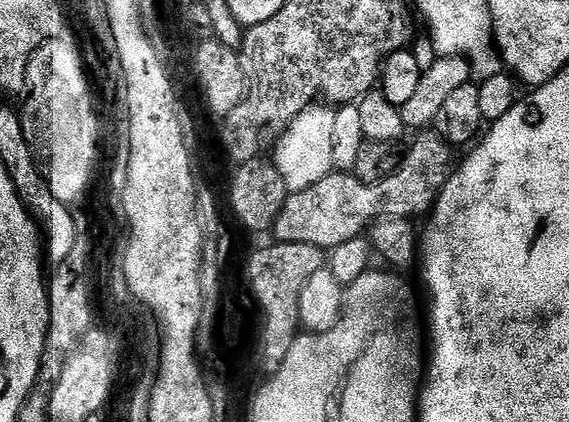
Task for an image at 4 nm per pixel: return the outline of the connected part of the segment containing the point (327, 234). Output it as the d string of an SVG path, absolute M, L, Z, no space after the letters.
M421 132L416 135L413 147L402 157L399 168L387 180L367 184L359 180L352 172L332 172L318 183L311 184L303 191L290 193L285 199L283 208L276 211L277 223L273 226L273 238L287 244L315 244L326 252L332 252L337 246L345 244L347 240L362 237L372 227L373 223L382 218L416 219L416 214L428 215L437 204L437 197L441 189L449 182L449 176L455 169L453 162L454 147L450 146L440 134L436 132Z

